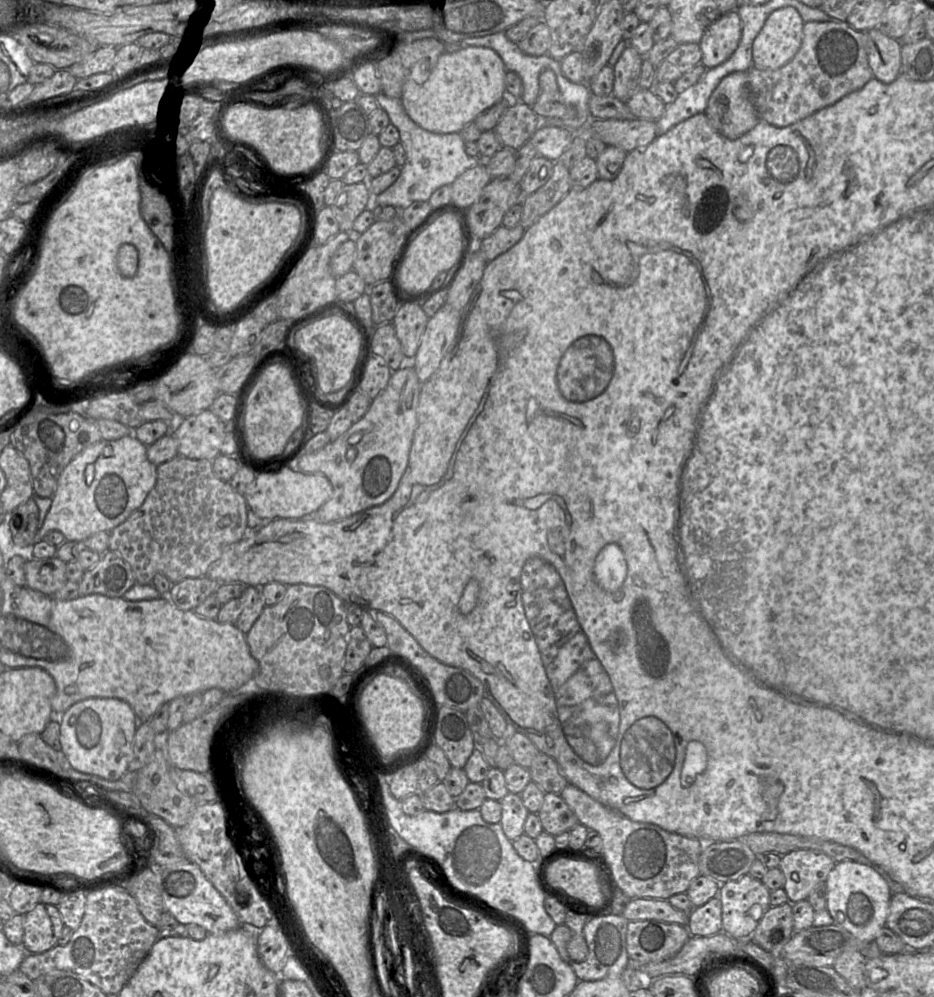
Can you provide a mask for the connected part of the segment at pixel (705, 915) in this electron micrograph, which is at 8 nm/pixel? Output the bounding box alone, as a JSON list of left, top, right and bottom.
[688,891,722,936]

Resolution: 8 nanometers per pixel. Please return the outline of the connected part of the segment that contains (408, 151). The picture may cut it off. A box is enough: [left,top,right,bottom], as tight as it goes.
[371,93,482,209]

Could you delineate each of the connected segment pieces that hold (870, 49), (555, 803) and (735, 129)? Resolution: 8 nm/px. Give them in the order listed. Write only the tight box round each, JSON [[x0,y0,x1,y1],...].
[[860,28,902,83],[537,793,579,836],[704,71,759,140]]

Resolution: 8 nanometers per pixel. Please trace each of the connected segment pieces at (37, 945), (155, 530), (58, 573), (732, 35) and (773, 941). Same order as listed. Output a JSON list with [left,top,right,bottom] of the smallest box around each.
[[23,902,64,953],[109,455,248,584],[24,556,67,596],[699,10,741,69],[751,903,794,956]]

